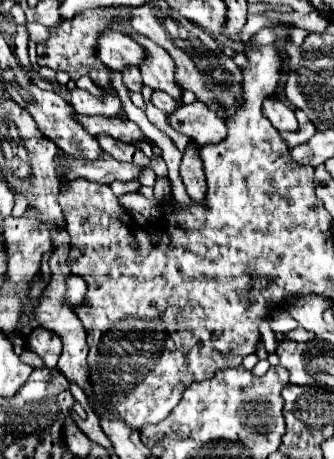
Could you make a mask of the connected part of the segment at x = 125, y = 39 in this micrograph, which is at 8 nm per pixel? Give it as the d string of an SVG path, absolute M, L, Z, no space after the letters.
M106 30L100 34L98 56L108 68L124 72L124 68L128 66L140 66L144 62L144 56L148 54L130 36L118 30Z

